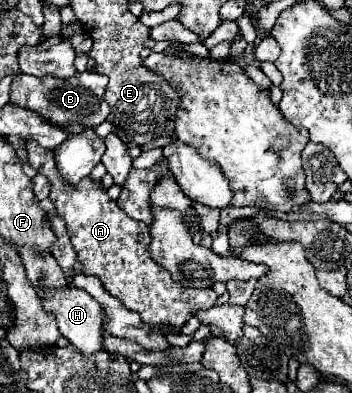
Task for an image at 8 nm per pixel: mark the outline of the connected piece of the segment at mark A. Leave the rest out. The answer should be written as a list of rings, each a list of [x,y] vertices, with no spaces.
[[[27,139],[27,151],[29,165],[51,181],[49,197],[53,197],[57,213],[67,223],[71,245],[77,251],[77,271],[85,275],[97,275],[111,295],[115,295],[127,309],[137,311],[141,319],[153,329],[161,329],[161,325],[183,327],[183,323],[195,311],[215,305],[217,295],[211,287],[183,287],[151,259],[147,251],[151,243],[149,227],[141,221],[129,219],[125,211],[119,209],[117,201],[113,201],[101,187],[101,181],[85,177],[85,181],[81,181],[79,185],[67,185],[55,167],[51,149],[41,147],[33,139]]]

